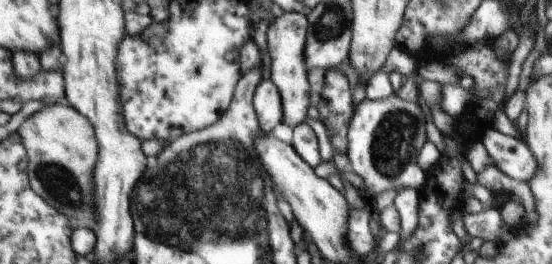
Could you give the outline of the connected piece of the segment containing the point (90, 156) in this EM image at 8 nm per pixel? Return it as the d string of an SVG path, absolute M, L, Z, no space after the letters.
M58 103L57 105L44 106L42 110L32 114L17 131L28 154L29 178L33 190L54 206L66 217L75 219L81 225L92 228L96 226L96 188L94 188L94 168L98 162L98 140L92 121L70 104Z

